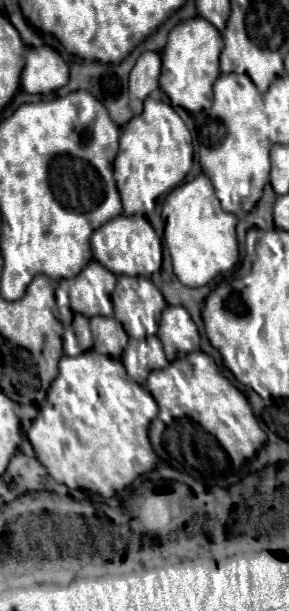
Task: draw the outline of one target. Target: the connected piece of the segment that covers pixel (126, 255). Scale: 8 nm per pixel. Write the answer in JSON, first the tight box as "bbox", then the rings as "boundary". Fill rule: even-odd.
{"bbox":[91,216,161,276],"boundary":[[[117,216],[105,222],[97,232],[91,236],[93,256],[99,264],[103,264],[113,274],[127,274],[127,276],[151,276],[161,268],[161,240],[155,234],[153,226],[143,216]]]}

